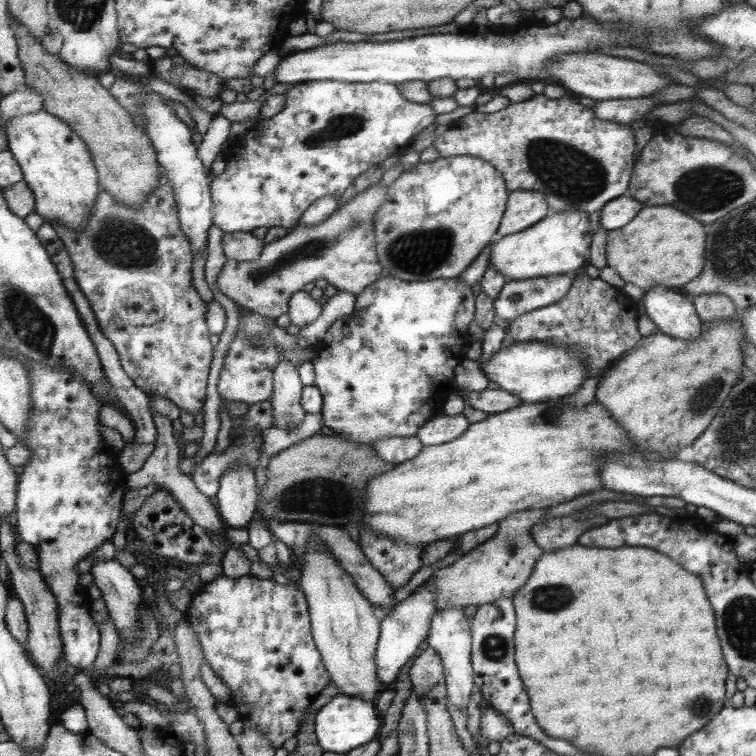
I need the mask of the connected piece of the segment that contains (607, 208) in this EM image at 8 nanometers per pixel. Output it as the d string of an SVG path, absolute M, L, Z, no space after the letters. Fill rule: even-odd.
M616 196L600 210L599 222L606 231L623 228L641 210L641 202L635 198Z

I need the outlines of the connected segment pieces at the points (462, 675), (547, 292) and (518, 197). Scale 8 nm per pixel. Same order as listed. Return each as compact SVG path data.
M451 606L445 610L437 610L431 618L430 634L427 635L428 647L433 648L435 653L442 659L442 669L445 673L446 696L455 708L463 710L469 693L473 689L472 666L470 657L471 647L471 618L464 614L465 606Z
M569 274L506 280L492 302L494 314L509 322L519 315L557 303L565 298L569 286Z
M515 190L509 192L506 200L506 210L503 211L496 237L525 231L531 224L545 219L553 210L547 204L546 197L541 192L533 190Z

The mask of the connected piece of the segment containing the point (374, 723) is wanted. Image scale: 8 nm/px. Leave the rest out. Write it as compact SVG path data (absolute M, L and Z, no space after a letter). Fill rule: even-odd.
M340 692L317 710L317 714L313 718L313 732L315 733L317 744L323 749L323 752L345 755L346 752L353 751L354 748L361 747L362 744L377 739L381 719L373 702L348 697Z

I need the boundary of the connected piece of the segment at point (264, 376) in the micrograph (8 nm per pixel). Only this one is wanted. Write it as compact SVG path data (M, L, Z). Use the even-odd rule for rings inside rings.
M247 312L237 318L238 326L233 339L228 344L228 350L223 360L217 381L217 392L220 400L241 402L246 405L269 400L273 394L273 376L275 367L278 366L281 355L273 347L273 340L267 336L269 327L275 319L259 316L258 313ZM253 336L259 336L264 341L264 346L255 347L250 343Z

